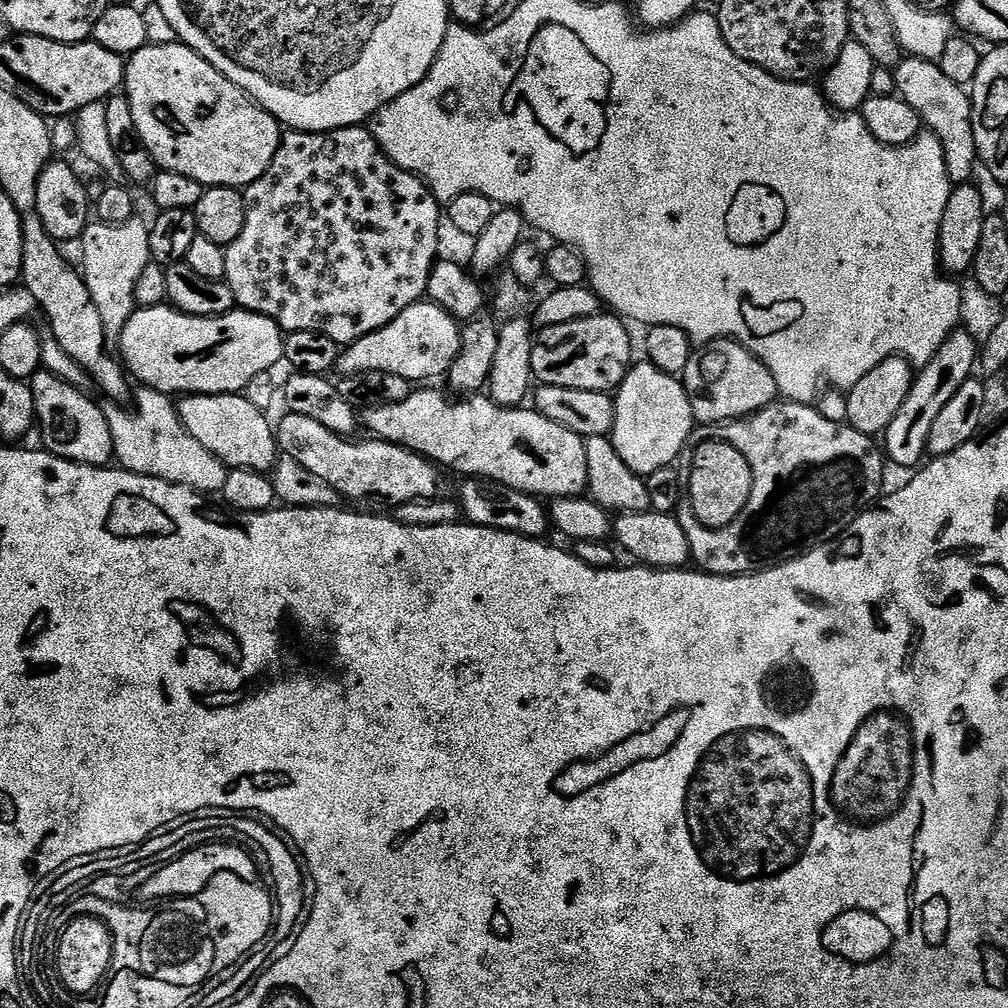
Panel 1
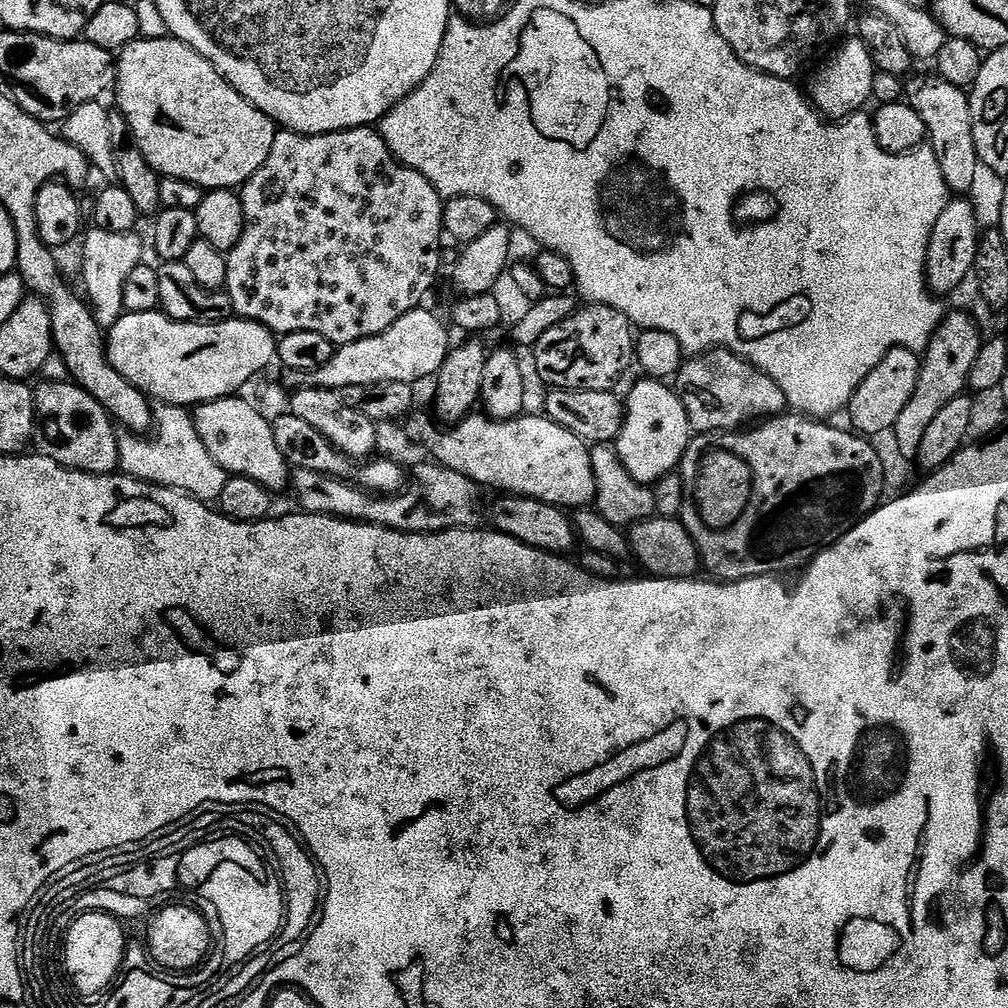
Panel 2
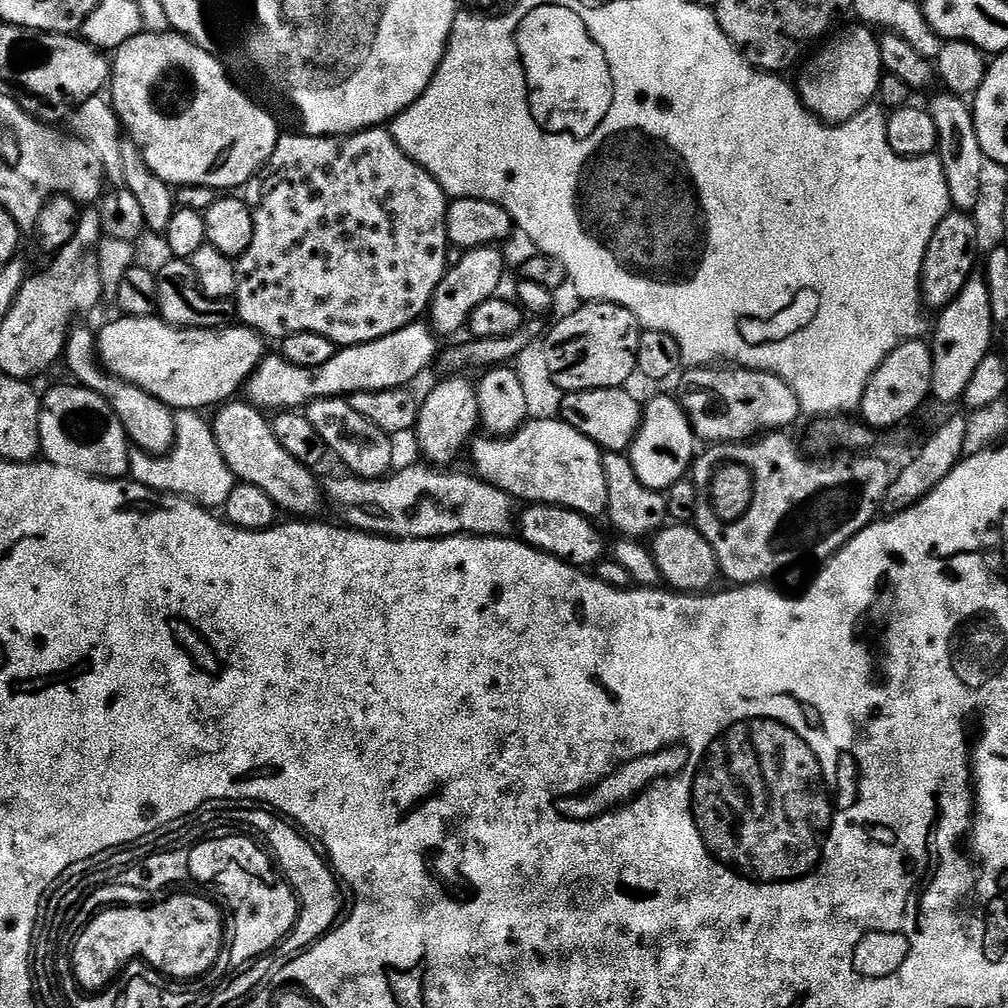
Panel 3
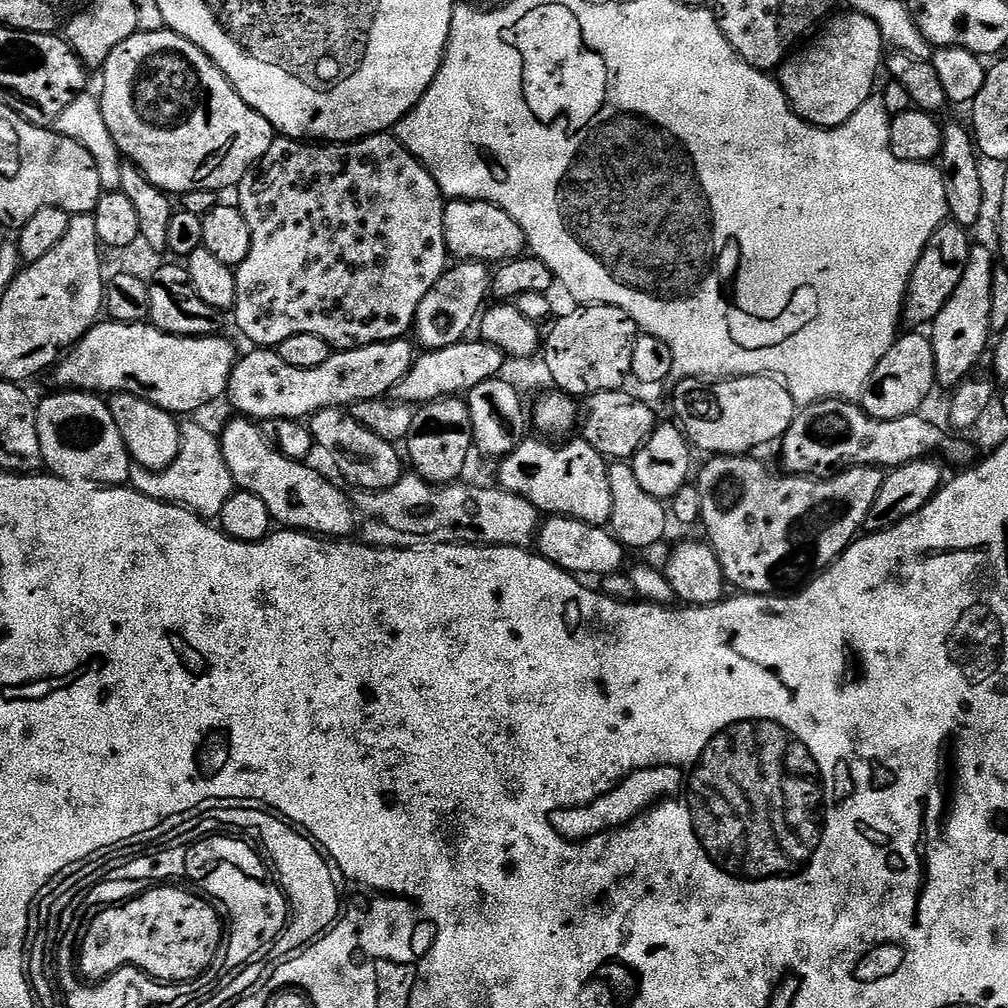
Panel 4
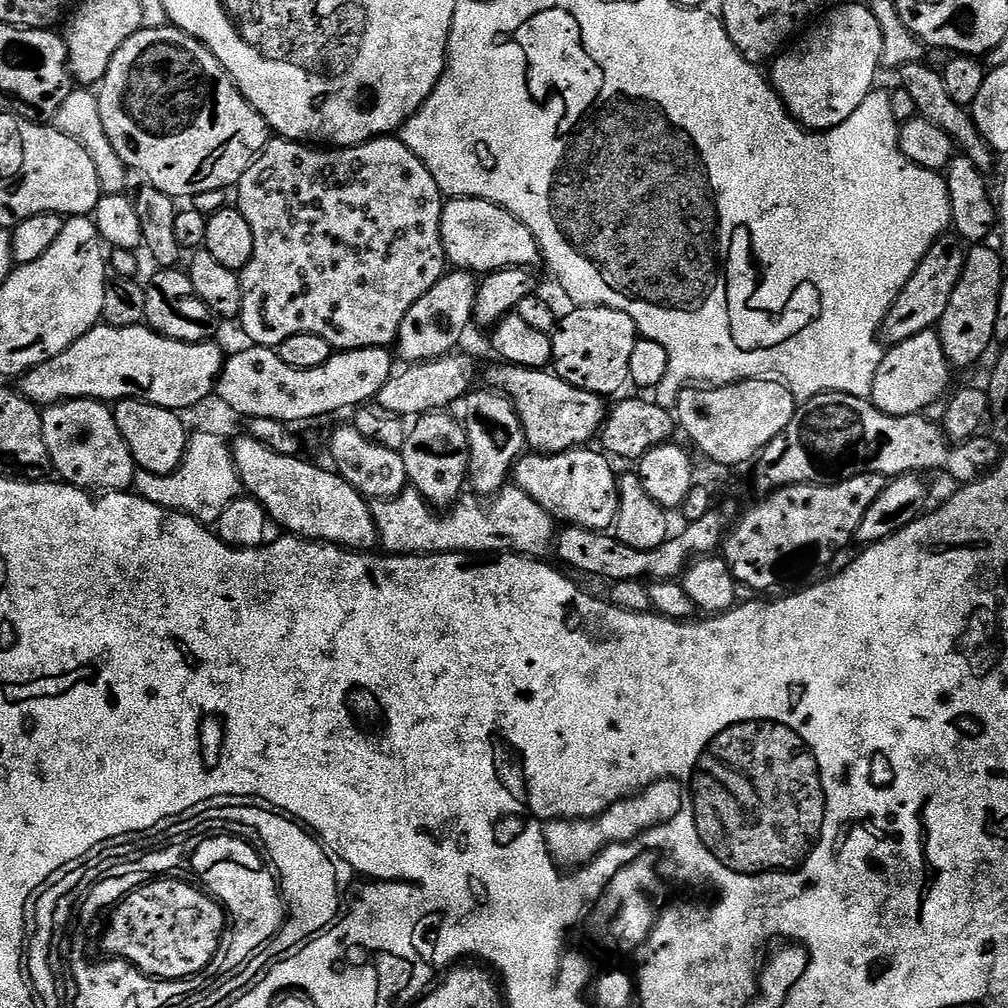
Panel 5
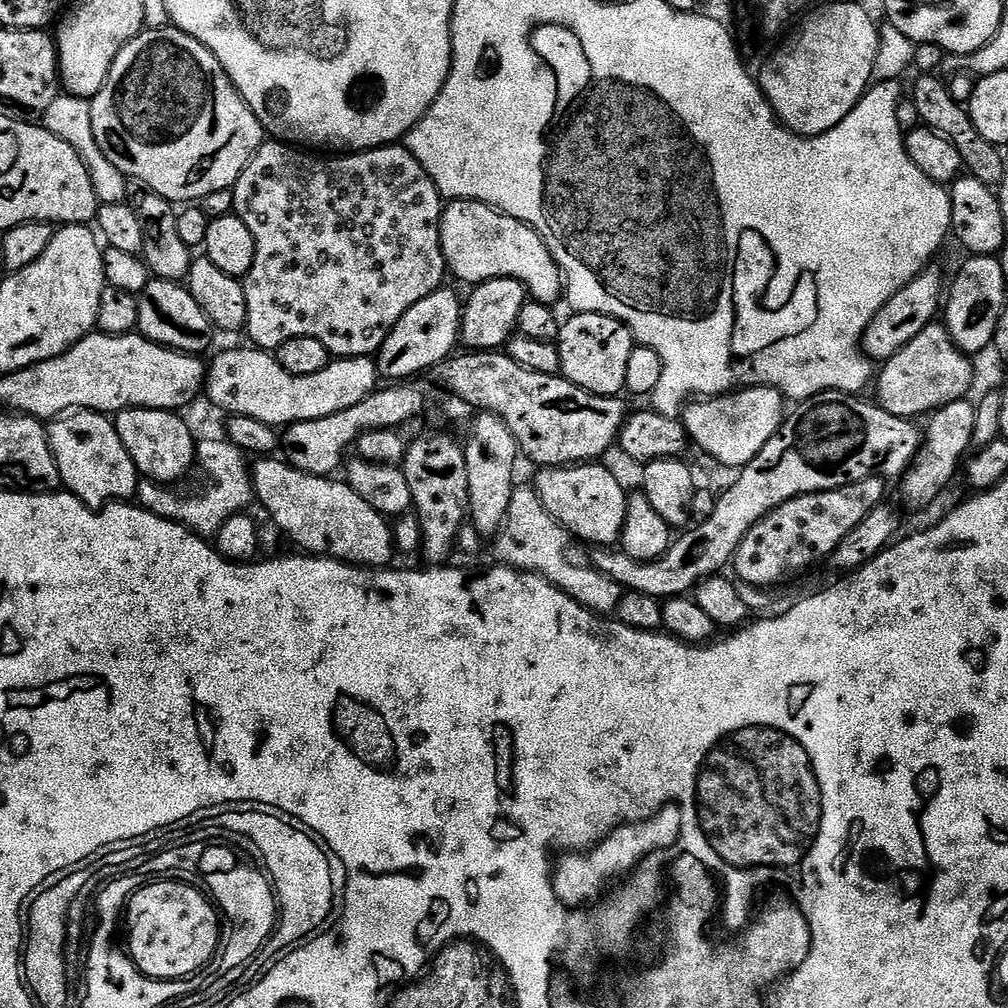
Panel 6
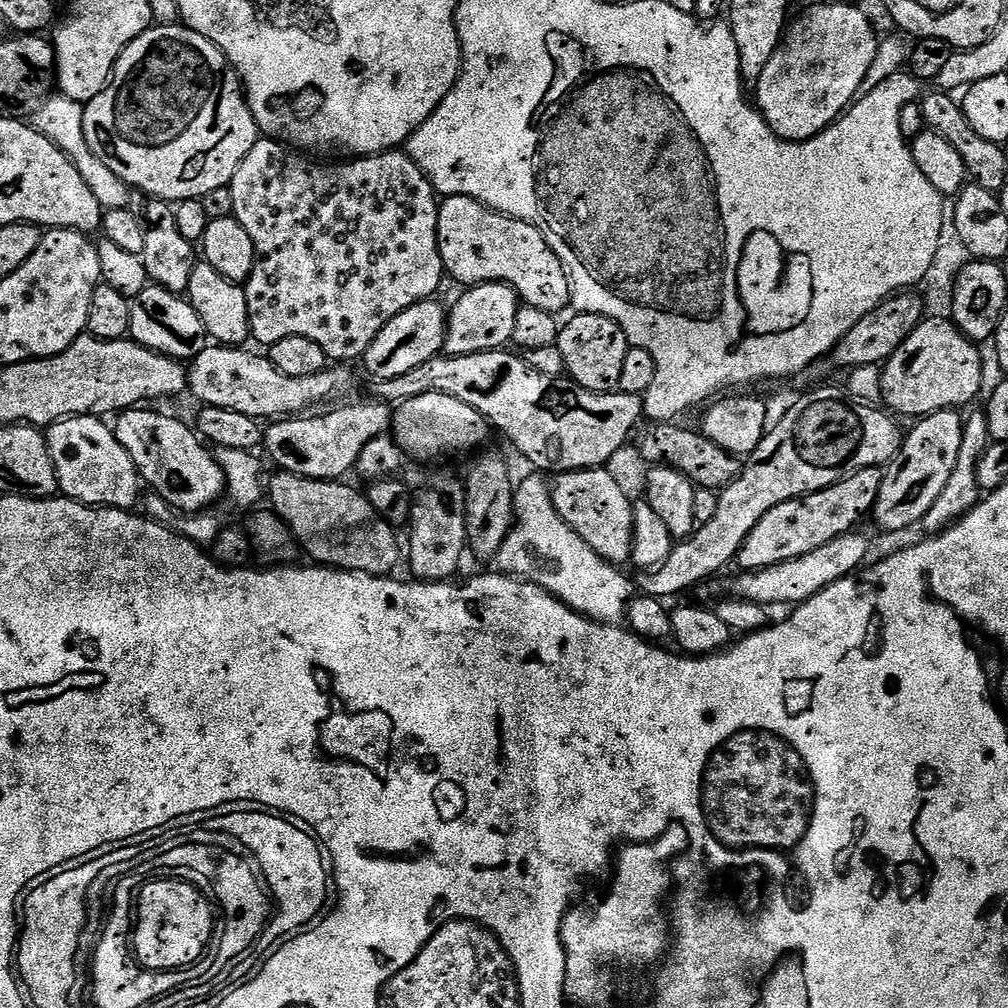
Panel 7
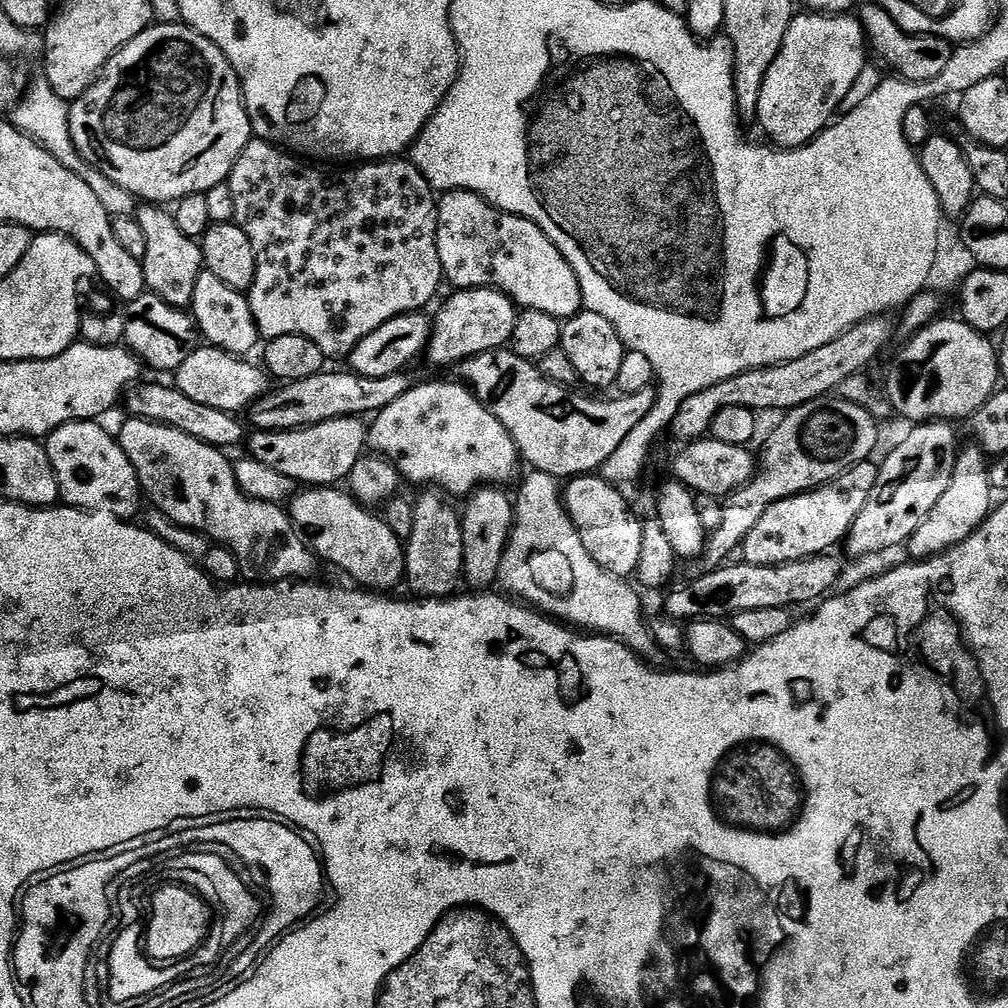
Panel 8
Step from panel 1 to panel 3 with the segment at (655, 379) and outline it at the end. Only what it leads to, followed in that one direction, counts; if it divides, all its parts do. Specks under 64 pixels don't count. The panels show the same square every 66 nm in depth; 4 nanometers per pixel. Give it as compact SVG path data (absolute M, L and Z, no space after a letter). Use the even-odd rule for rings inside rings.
M656 396L644 404L644 420L626 455L632 460L634 474L638 474L638 482L642 482L642 486L650 486L650 490L655 492L667 493L674 482L689 475L692 462L698 455L696 444L698 437L692 431L692 424L681 408L679 399Z

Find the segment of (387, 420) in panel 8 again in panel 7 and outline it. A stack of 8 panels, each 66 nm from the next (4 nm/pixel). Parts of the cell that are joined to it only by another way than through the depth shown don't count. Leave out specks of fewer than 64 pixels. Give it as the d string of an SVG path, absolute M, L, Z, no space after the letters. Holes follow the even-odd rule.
M427 392L418 398L403 401L392 413L390 435L402 449L405 457L416 462L436 462L439 456L452 456L455 452L472 452L490 433L486 417L478 414L474 406L450 398L450 394Z

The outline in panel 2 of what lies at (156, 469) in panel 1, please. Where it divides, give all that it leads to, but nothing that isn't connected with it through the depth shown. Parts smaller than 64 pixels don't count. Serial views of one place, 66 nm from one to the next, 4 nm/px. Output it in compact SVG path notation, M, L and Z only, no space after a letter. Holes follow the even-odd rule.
M166 404L157 407L154 412L154 431L151 434L137 434L127 430L121 431L118 436L120 442L120 467L119 471L126 476L133 476L135 480L145 480L147 484L157 484L163 488L173 488L179 492L187 492L189 496L194 496L198 500L205 502L216 502L219 501L220 495L222 494L222 486L226 486L228 481L229 473L222 470L222 466L218 466L218 462L214 462L214 458L210 458L210 450L206 450L206 442L202 442L202 438L198 434L196 429L196 421L193 413L189 411L187 407L178 404Z

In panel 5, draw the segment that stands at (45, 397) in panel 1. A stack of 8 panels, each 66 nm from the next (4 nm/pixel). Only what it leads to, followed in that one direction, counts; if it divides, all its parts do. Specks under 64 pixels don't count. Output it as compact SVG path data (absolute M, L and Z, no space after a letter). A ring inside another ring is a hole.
M66 400L63 404L45 407L42 412L42 434L46 438L46 450L52 459L55 475L60 475L57 477L61 481L96 494L123 492L133 487L138 469L118 430L113 409L107 403L99 400Z

